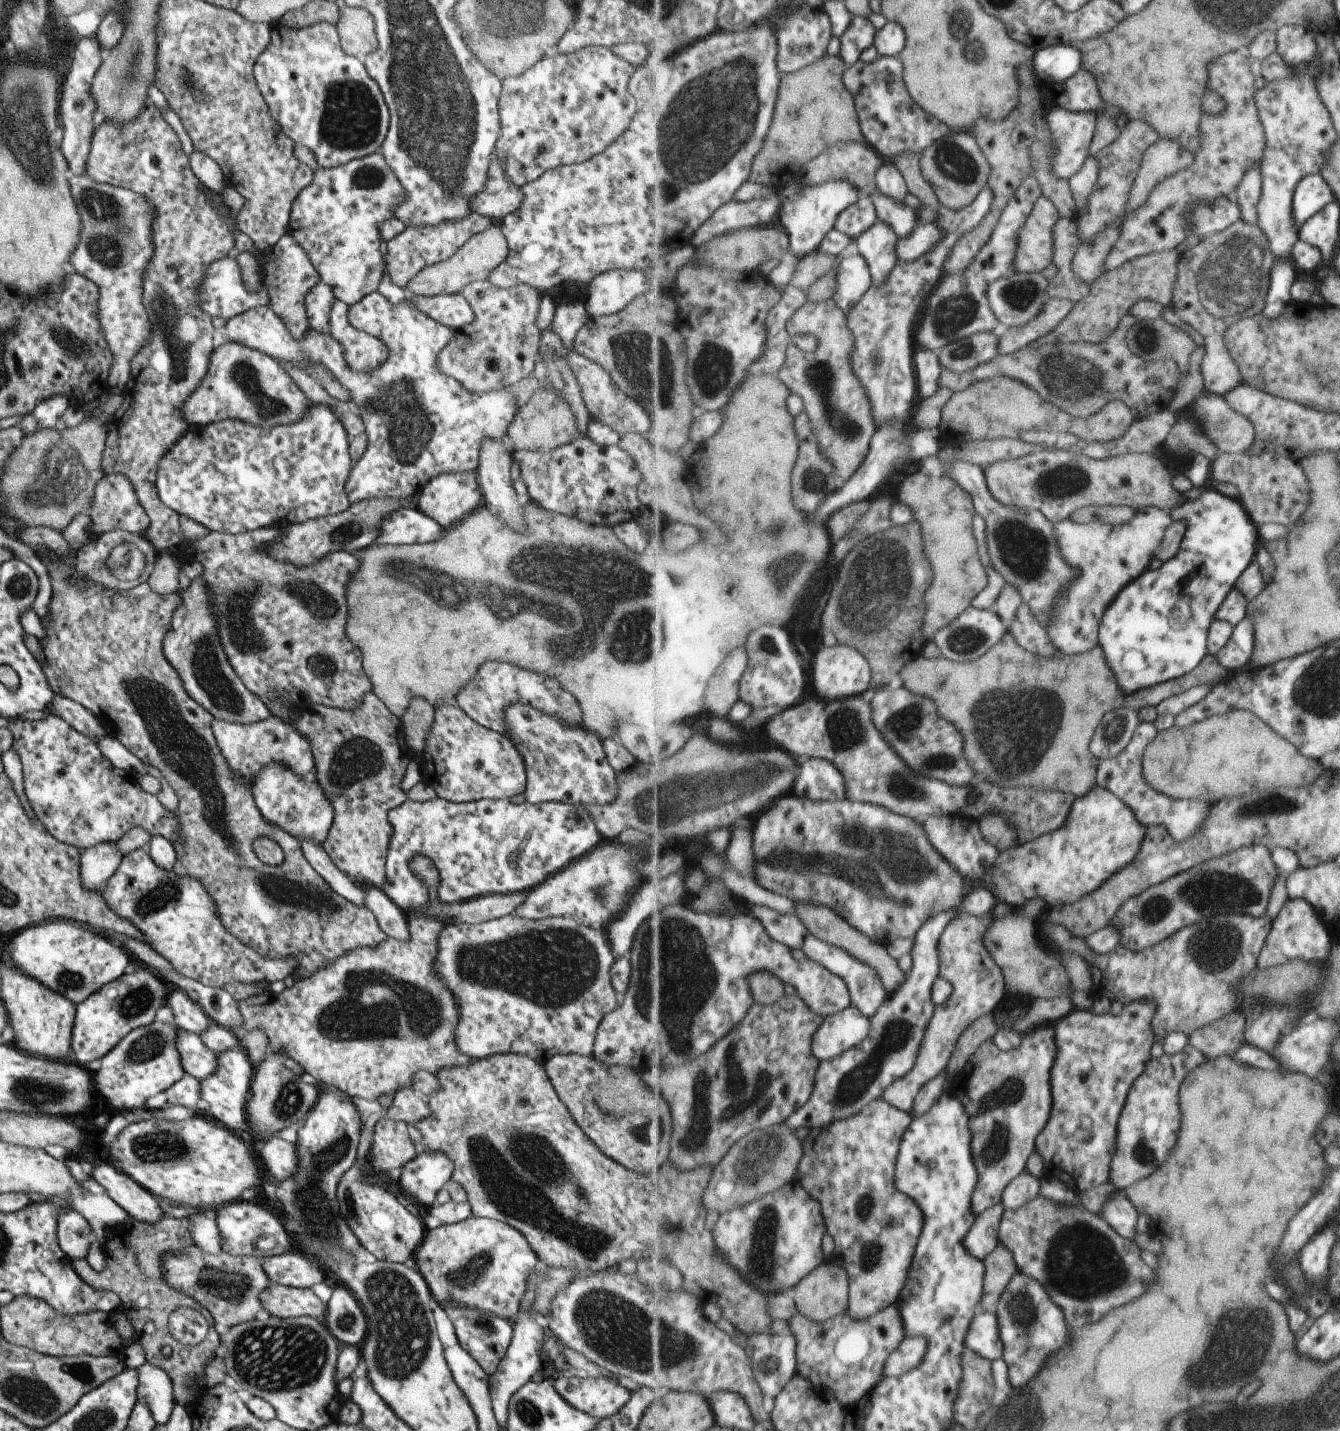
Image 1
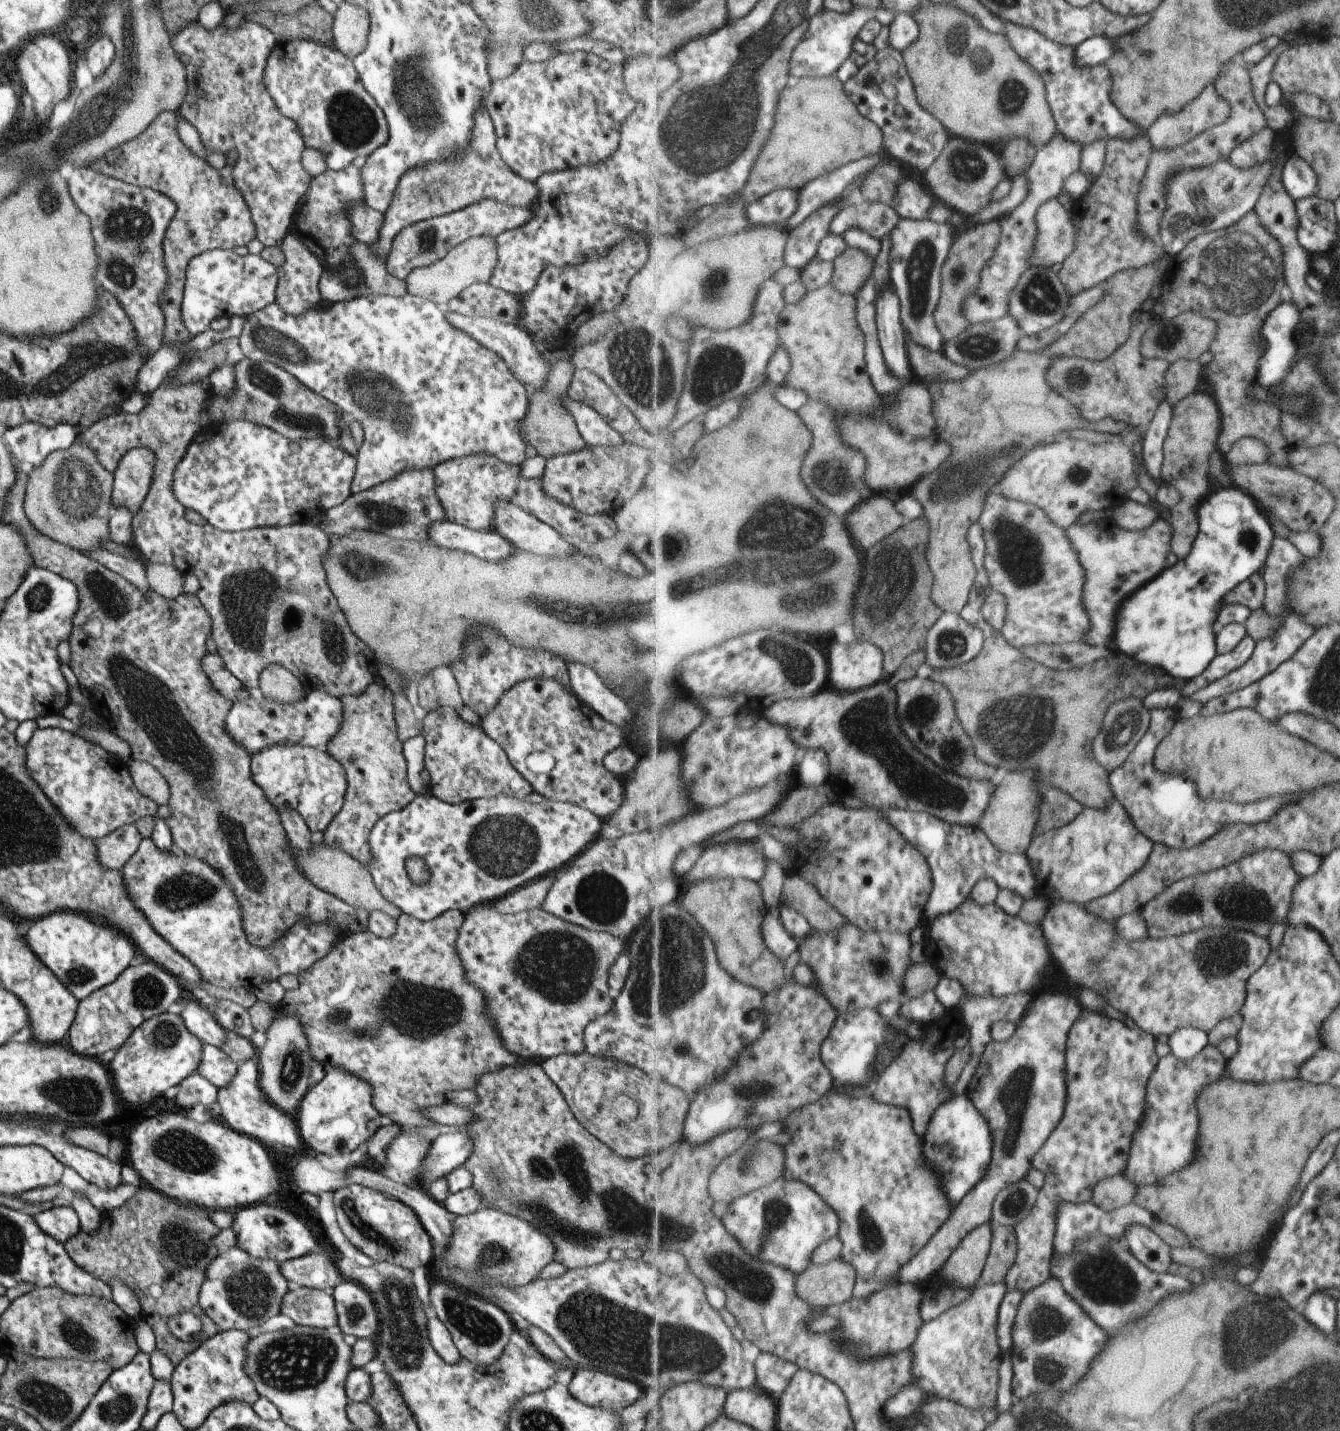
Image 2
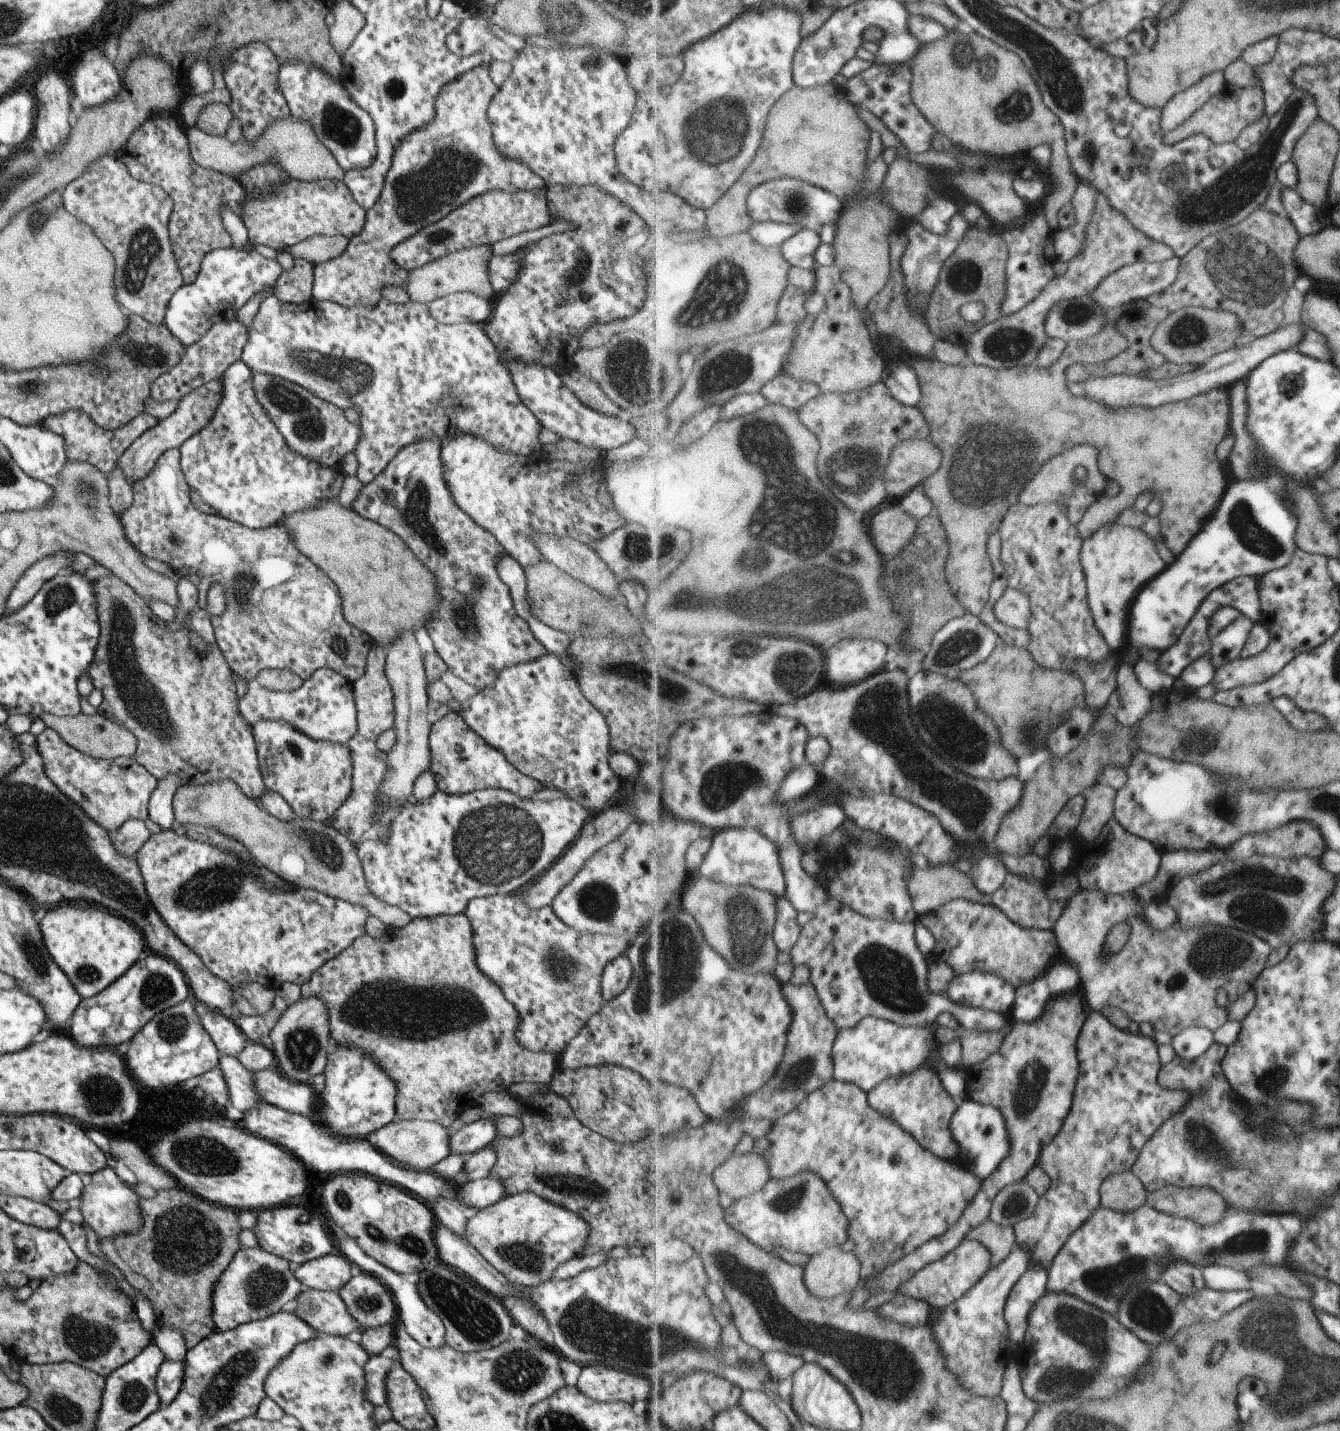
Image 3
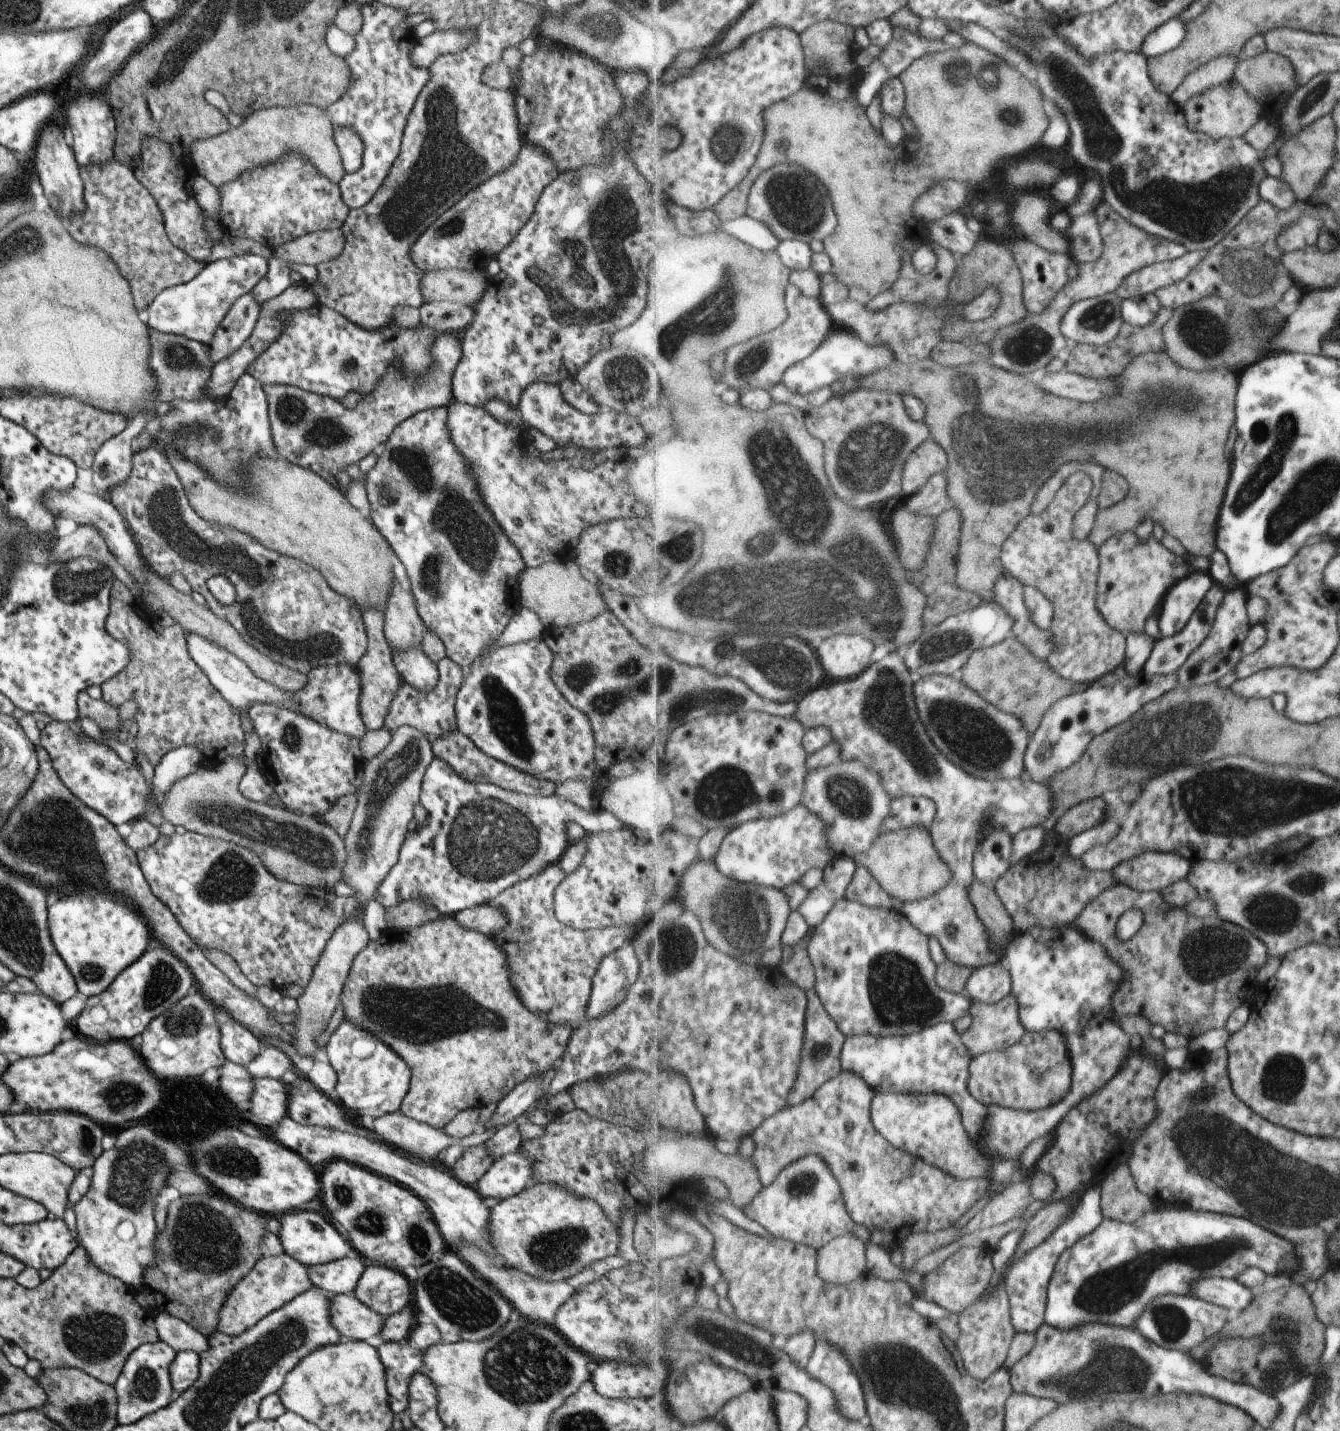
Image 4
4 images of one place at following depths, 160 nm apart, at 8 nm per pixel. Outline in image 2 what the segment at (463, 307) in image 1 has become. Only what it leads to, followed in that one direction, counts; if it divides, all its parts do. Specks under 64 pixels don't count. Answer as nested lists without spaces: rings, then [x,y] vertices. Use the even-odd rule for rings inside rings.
[[[443,311],[443,316],[453,328],[463,331],[475,340],[475,342],[497,353],[508,366],[509,370],[513,372],[515,378],[520,378],[526,383],[533,384],[534,390],[542,389],[542,384],[546,379],[549,369],[544,363],[544,360],[539,356],[539,353],[535,350],[530,336],[523,328],[503,324],[501,321],[496,321],[495,319],[467,316],[451,311]]]

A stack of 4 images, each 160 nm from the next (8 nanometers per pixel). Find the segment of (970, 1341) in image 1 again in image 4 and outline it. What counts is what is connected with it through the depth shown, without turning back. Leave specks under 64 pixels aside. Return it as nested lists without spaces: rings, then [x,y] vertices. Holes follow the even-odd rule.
[[[1095,1184],[1085,1190],[1080,1198],[1079,1206],[1075,1206],[1067,1217],[1067,1222],[1061,1224],[1047,1238],[1046,1242],[1035,1246],[1031,1252],[1027,1252],[1021,1260],[1009,1265],[1009,1272],[1005,1274],[1005,1290],[1010,1297],[1011,1313],[1013,1314],[1013,1325],[1017,1333],[1025,1332],[1036,1334],[1046,1323],[1046,1309],[1050,1295],[1050,1283],[1054,1278],[1055,1268],[1058,1267],[1062,1254],[1078,1243],[1090,1232],[1095,1232],[1099,1223],[1104,1218],[1101,1211],[1101,1185]]]

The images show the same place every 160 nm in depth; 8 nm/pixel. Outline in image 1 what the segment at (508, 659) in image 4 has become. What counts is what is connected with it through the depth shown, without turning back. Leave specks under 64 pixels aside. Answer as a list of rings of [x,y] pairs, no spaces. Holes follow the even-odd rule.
[[[513,702],[503,708],[506,736],[524,764],[526,782],[524,797],[527,803],[561,802],[581,807],[607,806],[617,798],[615,772],[607,765],[602,740],[589,728],[571,728],[547,716],[528,703]]]

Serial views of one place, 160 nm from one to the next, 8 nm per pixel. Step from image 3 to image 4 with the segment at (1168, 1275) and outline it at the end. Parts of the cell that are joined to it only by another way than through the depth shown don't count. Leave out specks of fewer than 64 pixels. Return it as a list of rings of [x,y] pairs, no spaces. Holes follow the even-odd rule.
[[[1221,1277],[1199,1279],[1194,1286],[1194,1295],[1228,1309],[1234,1308],[1239,1313],[1245,1310],[1255,1298],[1251,1295],[1250,1288],[1235,1279]]]

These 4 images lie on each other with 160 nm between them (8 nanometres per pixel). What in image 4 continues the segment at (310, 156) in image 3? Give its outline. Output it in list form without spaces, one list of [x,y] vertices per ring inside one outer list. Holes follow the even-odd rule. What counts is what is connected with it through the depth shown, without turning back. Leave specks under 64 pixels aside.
[[[315,105],[258,110],[244,117],[237,127],[231,126],[214,137],[193,141],[187,152],[193,162],[194,173],[205,177],[213,186],[220,187],[234,181],[242,172],[275,163],[292,149],[312,163],[316,171],[331,182],[337,183],[345,173],[332,139],[332,124],[324,109]]]

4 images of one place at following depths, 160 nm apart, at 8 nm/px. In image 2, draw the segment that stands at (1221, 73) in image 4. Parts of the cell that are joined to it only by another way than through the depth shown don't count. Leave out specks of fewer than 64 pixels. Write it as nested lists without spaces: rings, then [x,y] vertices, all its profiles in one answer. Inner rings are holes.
[[[1211,83],[1194,100],[1191,101],[1180,113],[1163,115],[1162,118],[1149,128],[1152,146],[1157,151],[1170,151],[1191,142],[1197,135],[1205,132],[1209,127],[1224,123],[1231,113],[1229,103],[1218,93],[1217,87]]]

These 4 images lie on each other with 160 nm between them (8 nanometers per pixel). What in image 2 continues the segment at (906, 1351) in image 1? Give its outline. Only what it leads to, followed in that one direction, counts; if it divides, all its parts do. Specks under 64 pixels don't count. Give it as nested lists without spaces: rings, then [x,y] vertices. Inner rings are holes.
[[[1005,1281],[979,1284],[963,1304],[921,1327],[912,1346],[913,1374],[937,1397],[955,1401],[973,1410],[998,1406],[999,1369],[1003,1357],[998,1343],[998,1314],[1007,1292]]]

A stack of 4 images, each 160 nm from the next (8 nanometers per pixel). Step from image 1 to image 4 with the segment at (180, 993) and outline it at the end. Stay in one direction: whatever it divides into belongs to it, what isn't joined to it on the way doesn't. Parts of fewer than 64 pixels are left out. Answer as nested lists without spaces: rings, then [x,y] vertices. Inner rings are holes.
[[[234,1020],[218,1024],[219,1042],[225,1060],[243,1067],[254,1058],[263,1042]]]

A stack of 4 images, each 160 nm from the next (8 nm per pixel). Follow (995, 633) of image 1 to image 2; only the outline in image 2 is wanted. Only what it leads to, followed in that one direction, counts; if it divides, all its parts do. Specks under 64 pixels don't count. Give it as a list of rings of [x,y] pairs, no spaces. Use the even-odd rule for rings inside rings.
[[[943,613],[927,633],[925,660],[940,669],[970,663],[983,652],[986,637],[982,628],[966,621],[960,613]]]

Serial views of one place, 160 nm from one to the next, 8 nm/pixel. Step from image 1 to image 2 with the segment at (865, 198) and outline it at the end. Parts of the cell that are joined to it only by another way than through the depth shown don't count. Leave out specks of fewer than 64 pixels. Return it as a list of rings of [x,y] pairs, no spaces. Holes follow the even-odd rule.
[[[864,200],[859,204],[846,203],[833,219],[831,230],[845,235],[858,227],[877,240],[885,239],[898,226],[900,214],[891,204]]]

